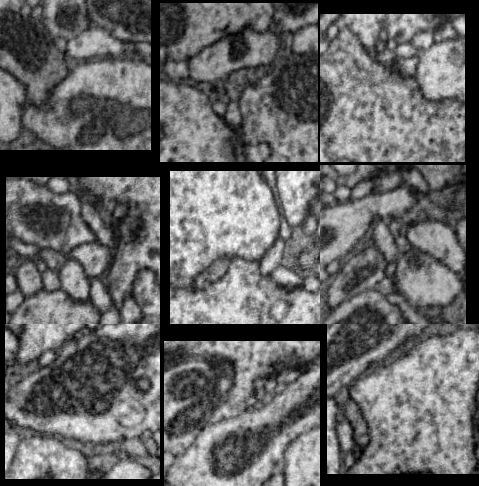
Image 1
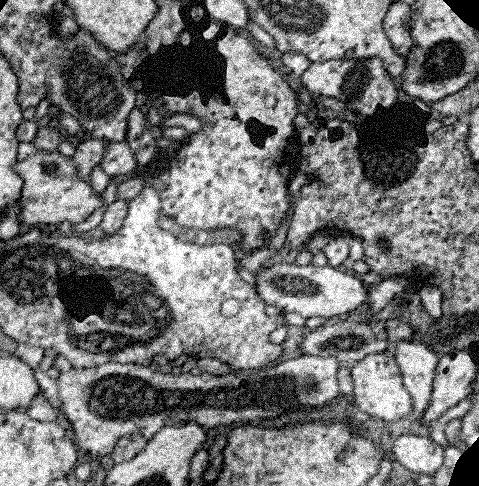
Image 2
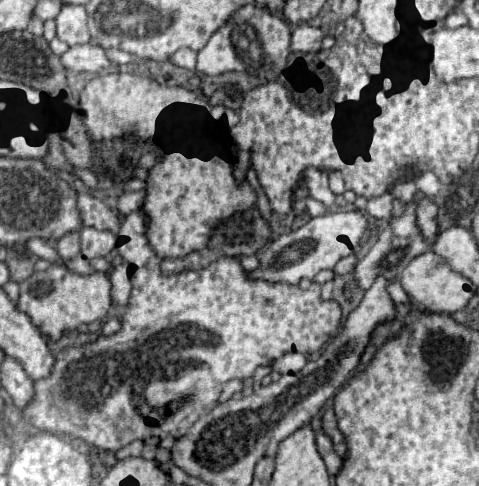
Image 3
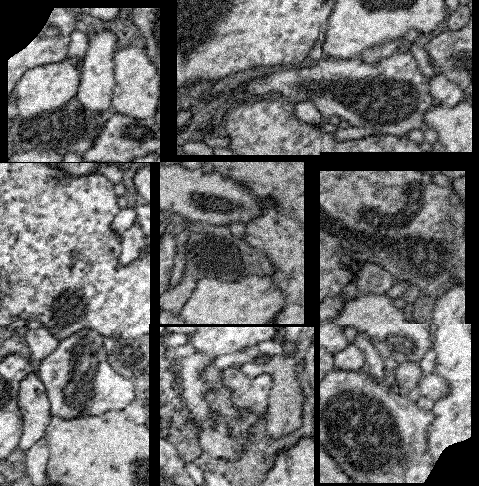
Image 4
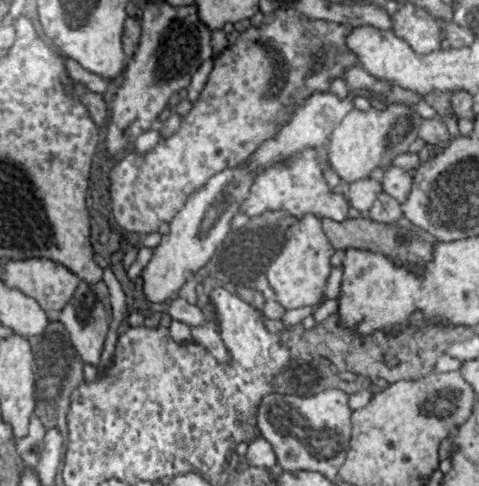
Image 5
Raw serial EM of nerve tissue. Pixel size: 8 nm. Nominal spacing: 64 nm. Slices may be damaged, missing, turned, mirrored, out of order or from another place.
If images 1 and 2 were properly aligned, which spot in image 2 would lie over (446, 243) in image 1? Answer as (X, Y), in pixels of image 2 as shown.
(422, 367)

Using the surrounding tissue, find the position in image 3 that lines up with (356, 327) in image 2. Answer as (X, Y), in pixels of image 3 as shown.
(383, 246)

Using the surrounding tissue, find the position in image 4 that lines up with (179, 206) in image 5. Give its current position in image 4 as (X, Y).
(235, 172)

